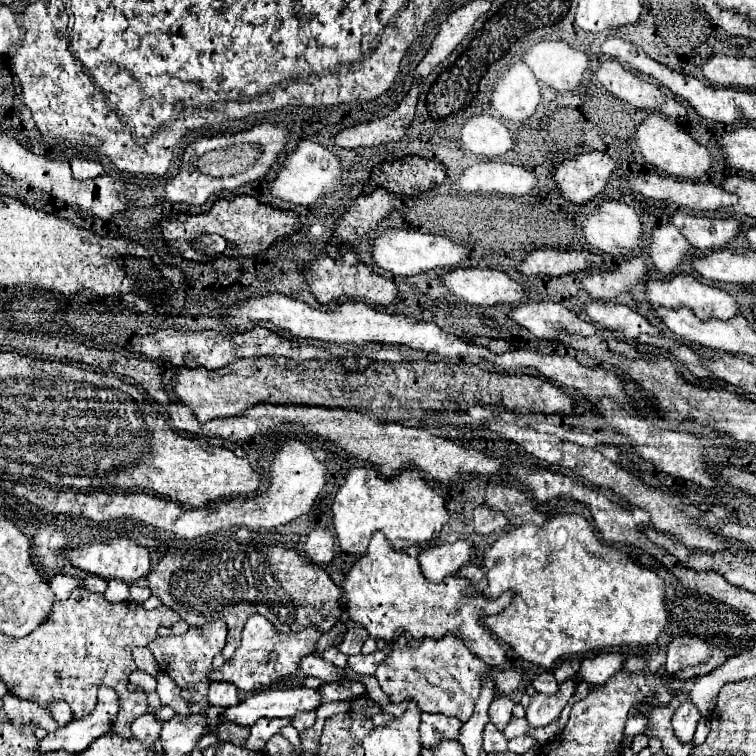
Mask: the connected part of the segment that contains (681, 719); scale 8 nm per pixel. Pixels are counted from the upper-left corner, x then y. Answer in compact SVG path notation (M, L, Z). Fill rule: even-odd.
M692 702L680 704L680 708L674 712L672 728L674 728L674 732L676 732L676 736L678 736L678 740L682 744L692 742L698 720L700 720L700 712L696 710L696 706Z

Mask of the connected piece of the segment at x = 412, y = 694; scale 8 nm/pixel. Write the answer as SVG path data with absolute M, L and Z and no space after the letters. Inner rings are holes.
M446 634L442 640L424 638L418 648L412 648L406 636L398 636L390 646L386 660L380 662L376 670L380 688L390 696L392 702L398 704L410 698L418 702L422 712L440 712L446 716L456 716L462 722L470 718L482 690L482 676L486 674L494 676L496 696L510 696L522 686L524 670L510 662L504 668L492 668L484 660L474 656L466 648L466 644L452 634Z

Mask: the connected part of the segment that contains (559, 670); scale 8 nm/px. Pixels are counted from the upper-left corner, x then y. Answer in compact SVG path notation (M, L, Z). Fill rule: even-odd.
M566 660L566 662L562 662L562 664L558 664L558 666L554 668L554 678L556 678L558 684L564 684L566 680L576 678L576 670L574 670L572 664Z

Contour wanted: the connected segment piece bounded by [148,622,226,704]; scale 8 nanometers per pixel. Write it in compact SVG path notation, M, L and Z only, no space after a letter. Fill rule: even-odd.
M212 622L200 628L190 628L186 634L182 636L158 636L152 646L148 646L154 654L154 658L158 660L160 668L184 690L192 692L190 694L190 704L198 704L202 700L206 700L206 692L208 692L208 674L212 672L212 660L216 654L222 652L226 644L226 624L224 622Z

